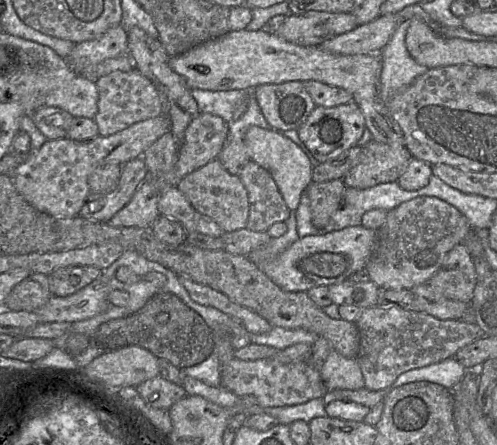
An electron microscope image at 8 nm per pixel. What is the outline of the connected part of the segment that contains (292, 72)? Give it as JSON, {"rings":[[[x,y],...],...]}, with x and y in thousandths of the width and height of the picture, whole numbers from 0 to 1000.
{"rings":[[[529,65],[517,70],[463,67],[453,79],[414,92],[374,117],[344,126],[342,151],[366,171],[382,200],[425,204],[495,202],[529,189],[634,180],[694,200],[708,211],[726,245],[736,288],[755,317],[785,326],[815,326],[805,281],[785,256],[765,218],[769,130],[753,121],[676,124],[640,101],[590,99],[561,79]]]}

